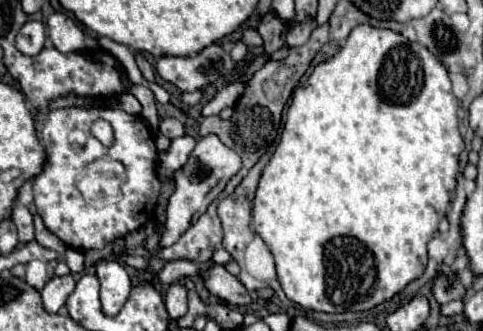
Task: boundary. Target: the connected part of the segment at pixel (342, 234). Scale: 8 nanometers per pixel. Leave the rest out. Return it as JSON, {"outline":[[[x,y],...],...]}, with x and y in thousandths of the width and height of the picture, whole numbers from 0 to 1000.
{"outline":[[[762,73],[737,79],[720,109],[716,139],[692,175],[658,193],[634,254],[609,272],[580,435],[538,532],[526,598],[522,689],[563,761],[576,852],[596,906],[650,943],[754,943],[807,906],[816,888],[832,882],[853,846],[870,840],[886,792],[882,737],[894,725],[911,665],[923,653],[932,592],[944,568],[948,471],[957,453],[961,429],[948,399],[948,296],[936,278],[936,254],[919,193],[874,133],[845,127],[836,109],[812,91],[770,85]]]}

